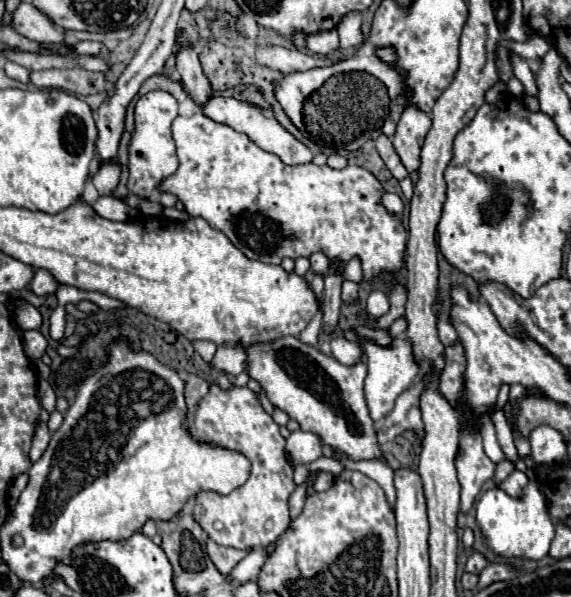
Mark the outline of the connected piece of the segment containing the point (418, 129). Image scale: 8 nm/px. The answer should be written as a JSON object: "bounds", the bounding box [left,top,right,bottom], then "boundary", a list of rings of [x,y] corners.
{"bounds":[392,106,432,172],"boundary":[[[414,106],[406,108],[398,122],[396,134],[392,136],[392,144],[400,160],[408,168],[408,172],[416,172],[420,168],[420,150],[430,130],[430,124],[432,122],[428,114],[424,114],[422,110],[416,110]]]}

